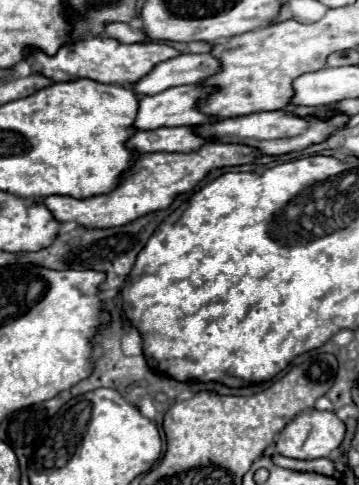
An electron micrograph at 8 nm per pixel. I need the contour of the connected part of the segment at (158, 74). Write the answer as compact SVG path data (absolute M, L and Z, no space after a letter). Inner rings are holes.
M178 55L158 63L148 75L132 83L136 95L156 95L170 87L200 83L220 69L212 55Z

